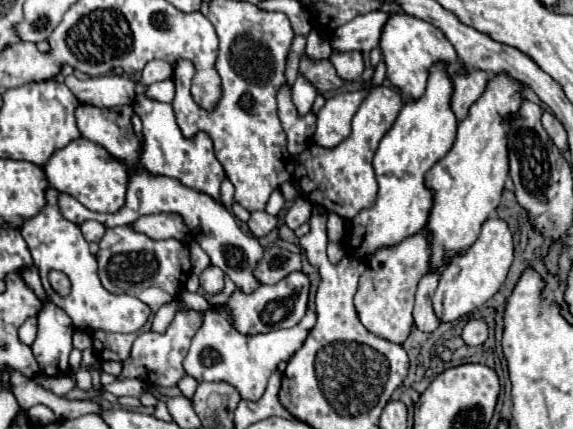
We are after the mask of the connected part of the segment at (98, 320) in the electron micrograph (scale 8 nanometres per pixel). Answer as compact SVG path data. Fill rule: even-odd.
M48 188L46 190L46 208L40 212L40 216L34 216L32 220L28 220L28 224L24 224L20 228L20 232L24 234L24 240L32 252L34 264L40 270L40 278L42 284L48 292L50 302L54 302L56 306L60 306L70 318L74 328L90 332L90 330L106 330L106 332L136 332L140 330L148 316L150 316L150 308L136 300L134 296L128 294L112 294L108 292L98 274L96 274L96 258L90 254L88 250L88 242L84 240L80 226L66 220L58 208L58 192L56 188ZM50 270L58 270L64 272L72 284L70 294L68 296L60 296L48 282L48 272Z

